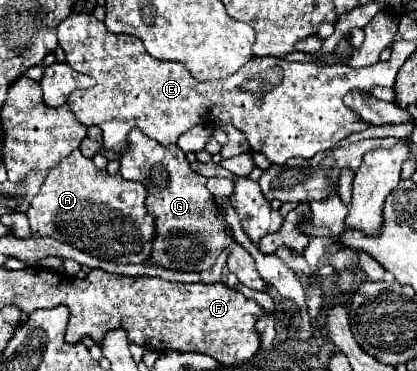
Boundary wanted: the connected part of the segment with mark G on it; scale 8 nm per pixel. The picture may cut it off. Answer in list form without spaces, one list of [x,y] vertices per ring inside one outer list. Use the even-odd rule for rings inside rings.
[[[139,129],[129,135],[129,149],[121,157],[121,175],[129,181],[139,181],[147,187],[147,209],[155,219],[155,239],[151,241],[151,257],[147,265],[163,267],[171,271],[201,273],[213,267],[213,261],[221,251],[229,251],[227,267],[239,277],[239,281],[251,289],[263,291],[265,281],[261,279],[255,259],[241,247],[233,235],[231,225],[215,205],[205,183],[207,177],[191,171],[185,153],[175,147],[163,147],[157,141],[143,135]]]

